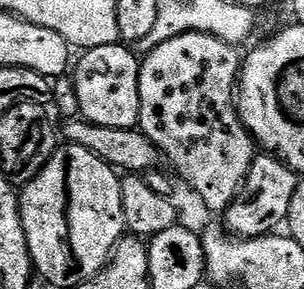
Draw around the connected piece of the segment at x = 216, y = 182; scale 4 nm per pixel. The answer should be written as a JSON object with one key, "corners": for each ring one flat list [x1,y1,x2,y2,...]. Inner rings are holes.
{"corners":[[190,32,189,34,173,38,157,48,150,49,146,53,147,57,144,55,140,63,140,120,137,127,138,131,144,132,151,139,157,146,160,157,166,163,168,160,172,164,170,167,173,169,174,175,186,187,188,184,207,203,208,210,219,212,219,214,226,213,228,206,233,203,235,197,243,189,243,184,247,181,247,176,251,172,251,167,255,164,255,157,257,155,255,137,251,135,249,129,243,125,243,119,239,117,239,105,237,103,237,89,239,88,239,79,241,77,241,52,240,56,239,52,240,49,236,45,225,42,221,38,210,36,204,32]]}

